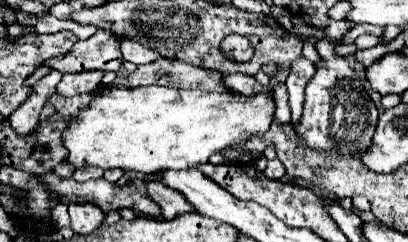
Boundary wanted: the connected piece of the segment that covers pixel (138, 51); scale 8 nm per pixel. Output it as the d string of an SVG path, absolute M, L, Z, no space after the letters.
M121 40L121 52L123 52L123 58L133 62L133 64L149 64L149 62L155 62L159 60L159 52L151 50L151 48L143 48L141 44L133 42L133 40Z

